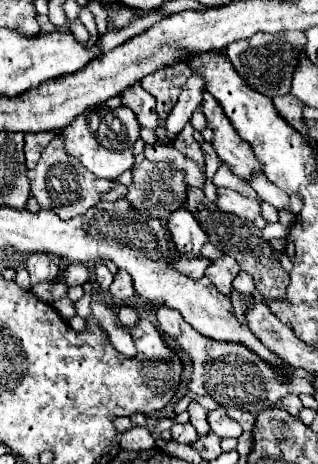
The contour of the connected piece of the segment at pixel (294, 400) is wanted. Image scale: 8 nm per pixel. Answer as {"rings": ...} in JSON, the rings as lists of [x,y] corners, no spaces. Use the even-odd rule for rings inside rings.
{"rings":[[[288,394],[288,396],[284,396],[284,400],[280,400],[280,406],[282,406],[288,414],[298,416],[298,412],[300,412],[300,408],[302,408],[302,402],[300,402],[300,398],[298,398],[298,396]]]}

